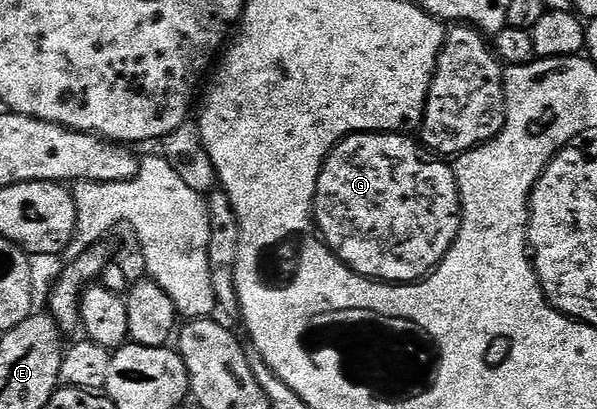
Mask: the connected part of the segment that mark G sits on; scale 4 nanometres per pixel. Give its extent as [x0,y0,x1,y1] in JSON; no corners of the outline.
[314,133,461,277]

